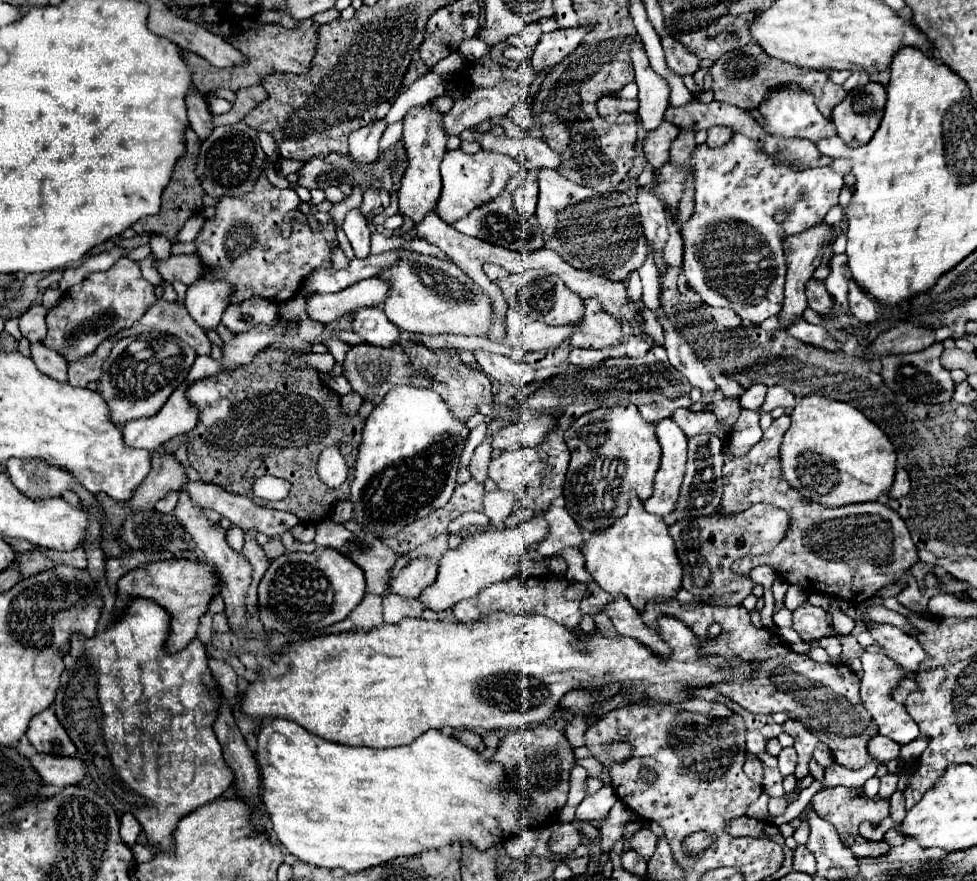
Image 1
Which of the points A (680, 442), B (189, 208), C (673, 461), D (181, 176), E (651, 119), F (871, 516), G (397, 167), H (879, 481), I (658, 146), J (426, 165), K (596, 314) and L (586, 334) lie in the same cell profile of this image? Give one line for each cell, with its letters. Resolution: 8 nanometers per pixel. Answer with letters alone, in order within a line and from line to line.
A C
B D
E
F
G
H
I
J
K L

